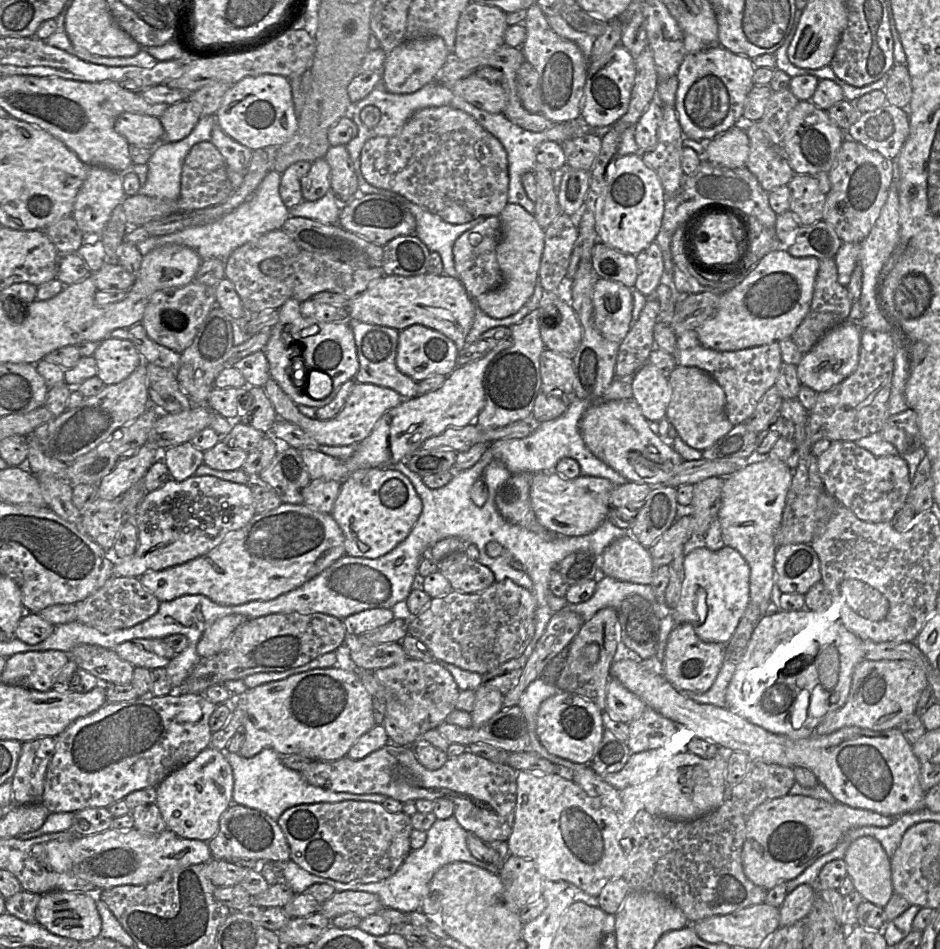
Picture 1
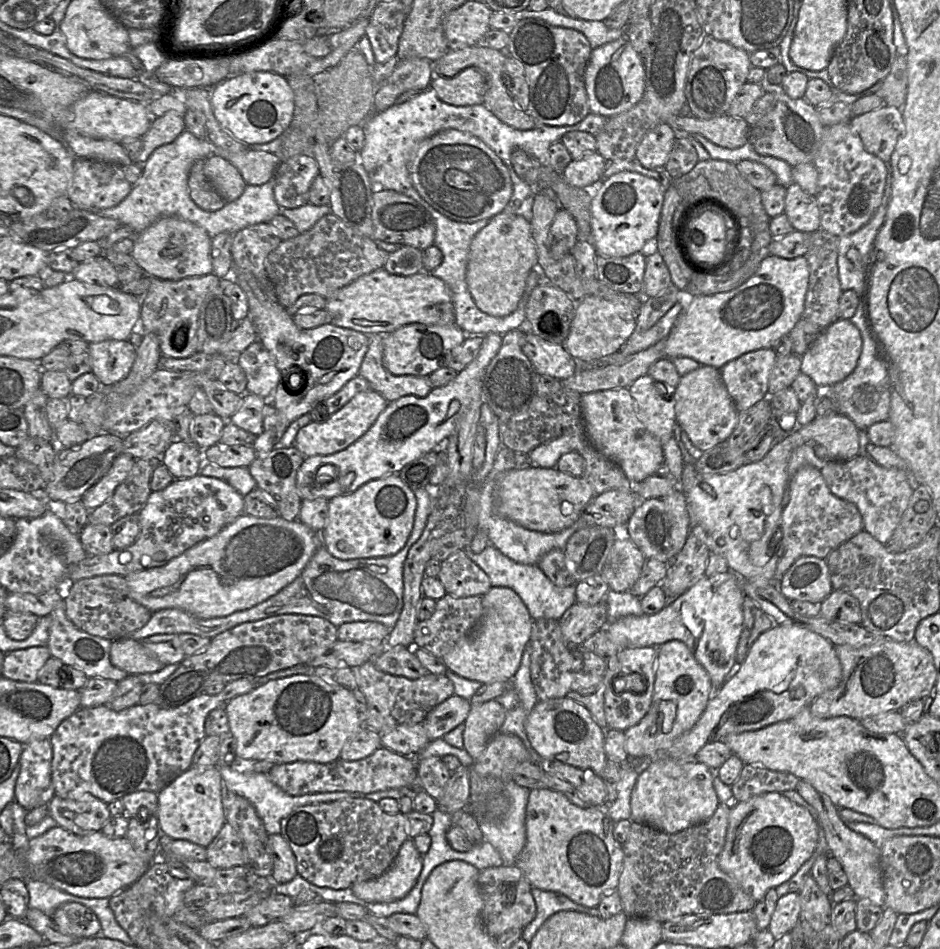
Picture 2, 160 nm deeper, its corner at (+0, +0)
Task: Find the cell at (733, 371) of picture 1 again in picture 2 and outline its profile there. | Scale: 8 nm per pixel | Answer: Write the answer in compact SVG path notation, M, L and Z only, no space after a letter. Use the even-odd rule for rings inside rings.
M762 348L745 353L719 369L725 387L739 412L752 407L764 397L768 397L768 380L775 359L776 354L772 348Z

